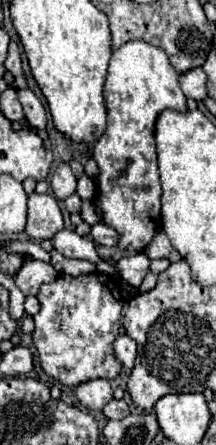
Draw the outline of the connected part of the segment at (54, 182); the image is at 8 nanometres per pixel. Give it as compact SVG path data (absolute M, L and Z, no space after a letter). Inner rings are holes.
M60 164L54 170L54 174L50 178L50 186L52 186L54 196L58 200L66 200L70 194L76 192L76 178L74 178L74 174L72 174L68 164Z

